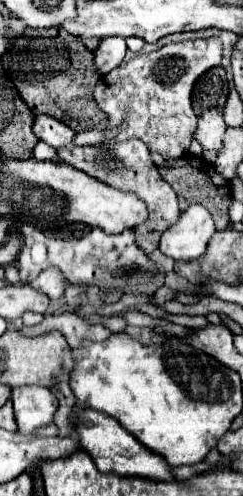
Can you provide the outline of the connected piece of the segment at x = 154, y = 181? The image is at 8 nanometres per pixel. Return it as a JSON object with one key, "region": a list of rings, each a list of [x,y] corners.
{"region":[[[139,139],[111,141],[111,143],[107,141],[107,143],[101,143],[101,145],[83,145],[83,147],[79,147],[75,143],[69,143],[69,145],[63,145],[63,147],[57,149],[57,157],[63,163],[69,163],[71,167],[87,173],[89,177],[95,177],[97,181],[101,181],[101,183],[105,183],[109,187],[117,187],[121,191],[131,191],[141,201],[145,201],[149,217],[147,217],[147,221],[133,227],[135,241],[137,241],[139,249],[145,255],[151,255],[159,247],[161,233],[169,225],[173,225],[173,221],[177,223],[177,219],[181,215],[179,205],[177,205],[177,195],[171,189],[171,185],[161,179],[161,175],[157,171],[157,165],[151,161],[149,149],[147,149],[147,145],[143,141],[139,141]]]}

